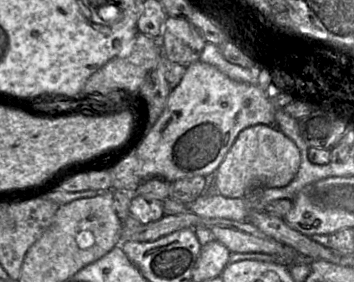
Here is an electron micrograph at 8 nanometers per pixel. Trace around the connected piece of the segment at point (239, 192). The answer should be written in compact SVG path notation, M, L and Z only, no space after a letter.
M256 124L243 129L217 168L218 192L229 198L243 198L254 190L283 187L295 177L300 166L300 151L277 126Z

